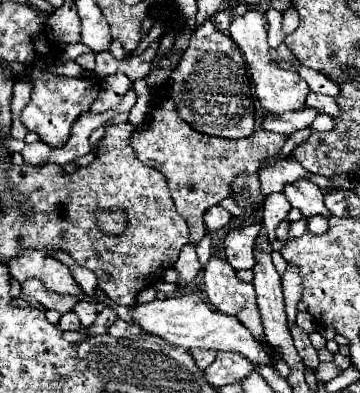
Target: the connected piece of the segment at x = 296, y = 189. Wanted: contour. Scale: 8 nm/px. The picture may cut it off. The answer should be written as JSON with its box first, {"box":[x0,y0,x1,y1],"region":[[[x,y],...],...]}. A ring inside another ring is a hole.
{"box":[284,179,330,217],"region":[[[298,179],[296,183],[284,185],[284,195],[292,207],[298,207],[302,215],[324,215],[330,217],[330,211],[324,207],[324,193],[318,185],[308,179]]]}

